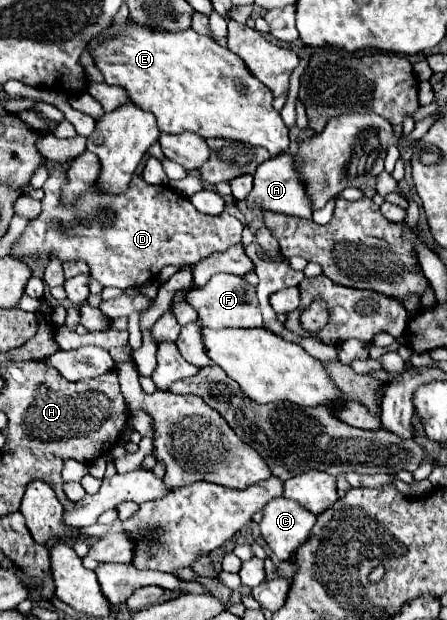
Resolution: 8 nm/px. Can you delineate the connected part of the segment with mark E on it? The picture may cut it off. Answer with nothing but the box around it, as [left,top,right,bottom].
[90,21,290,157]

